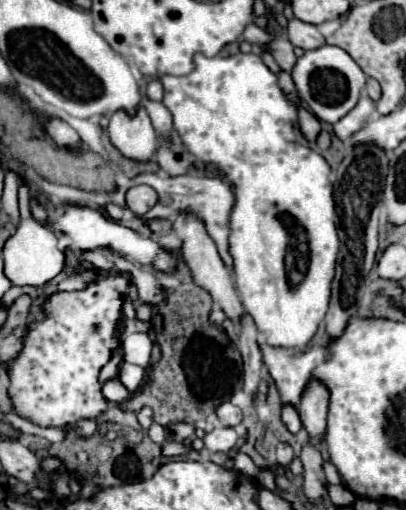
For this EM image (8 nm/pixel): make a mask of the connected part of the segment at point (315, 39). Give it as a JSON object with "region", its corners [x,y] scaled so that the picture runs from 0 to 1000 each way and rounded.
{"region":[[[736,37],[712,41],[707,73],[727,92],[741,92],[741,96],[781,96],[781,92],[800,88],[800,73],[791,69],[791,61],[776,49],[746,45]]]}

